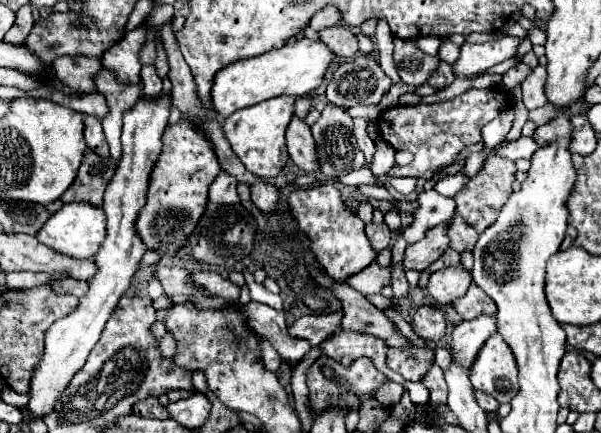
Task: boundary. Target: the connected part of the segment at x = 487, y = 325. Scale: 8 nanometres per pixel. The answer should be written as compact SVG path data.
M478 316L476 320L462 322L454 326L452 332L452 352L460 360L462 366L470 370L478 350L488 340L490 334L496 332L496 318L494 316Z

